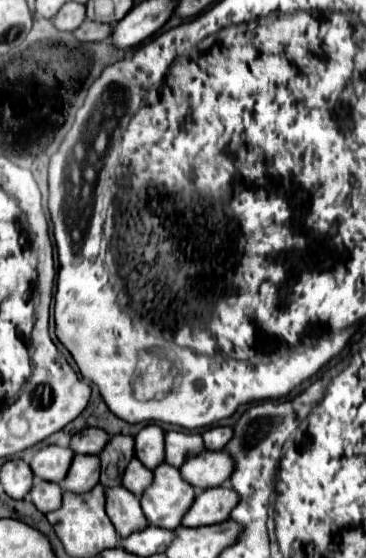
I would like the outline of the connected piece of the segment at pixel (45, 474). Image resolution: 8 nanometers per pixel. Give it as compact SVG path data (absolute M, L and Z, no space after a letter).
M49 445L41 449L33 459L31 459L31 469L37 477L51 481L51 483L61 483L71 467L73 461L73 451L69 447L59 447L59 445Z

